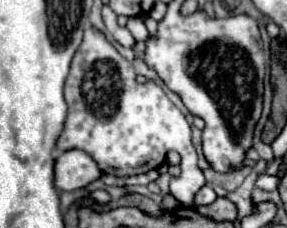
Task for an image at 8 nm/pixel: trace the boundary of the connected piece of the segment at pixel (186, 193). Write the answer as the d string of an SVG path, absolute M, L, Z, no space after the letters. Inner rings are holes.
M95 27L85 29L83 43L73 57L71 73L65 83L65 101L69 115L57 141L57 149L83 149L107 175L129 177L147 173L163 165L169 149L181 155L182 175L170 180L170 193L181 205L193 207L195 193L205 185L203 171L197 167L197 153L191 143L191 125L185 115L167 99L163 89L153 81L137 83L133 65Z

